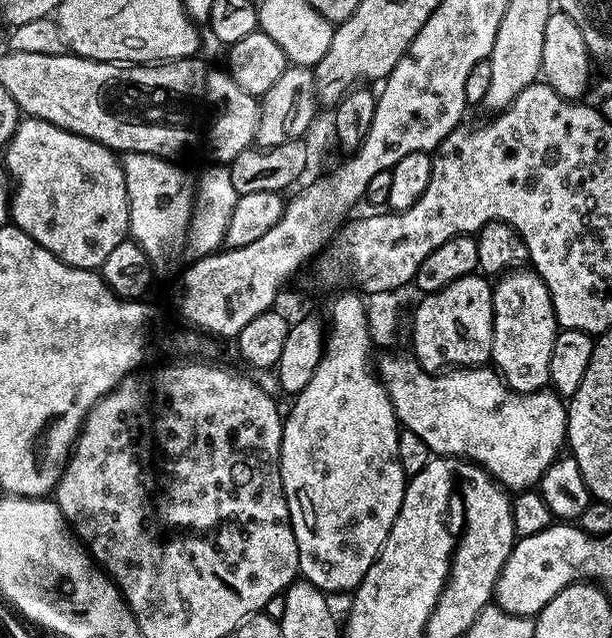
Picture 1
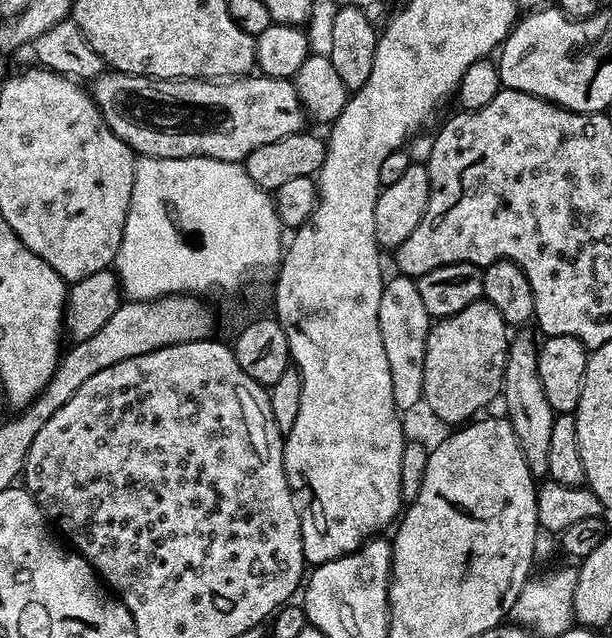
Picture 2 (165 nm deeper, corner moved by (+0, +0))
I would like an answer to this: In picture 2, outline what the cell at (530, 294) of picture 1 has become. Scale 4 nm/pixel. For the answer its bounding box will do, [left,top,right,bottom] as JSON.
[503,336,557,478]

